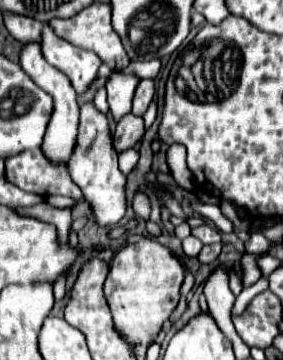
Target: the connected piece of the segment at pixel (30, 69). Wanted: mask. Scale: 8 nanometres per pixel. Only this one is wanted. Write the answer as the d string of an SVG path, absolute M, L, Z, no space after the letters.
M25 43L21 47L21 53L19 53L19 65L21 69L31 77L35 79L35 83L39 87L43 87L53 99L55 99L55 109L53 109L53 115L51 115L51 123L47 127L47 135L45 135L45 143L43 143L43 151L45 155L59 163L59 161L67 161L71 157L71 151L75 147L75 135L77 135L77 125L79 125L79 105L77 105L77 95L75 95L75 89L71 85L71 81L67 79L65 73L61 73L59 69L55 69L53 65L49 65L41 53L41 45L39 43Z

